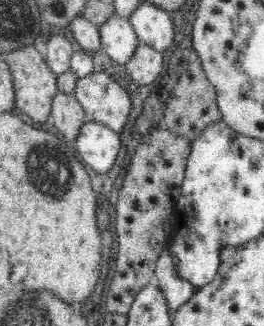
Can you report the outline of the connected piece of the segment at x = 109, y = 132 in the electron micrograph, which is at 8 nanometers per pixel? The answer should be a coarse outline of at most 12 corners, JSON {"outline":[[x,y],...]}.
{"outline":[[88,120],[73,147],[86,166],[106,174],[120,134]]}

